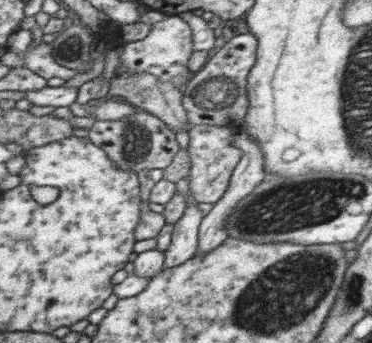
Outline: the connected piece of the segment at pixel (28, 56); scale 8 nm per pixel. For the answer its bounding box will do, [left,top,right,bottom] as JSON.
[20,41,78,81]

